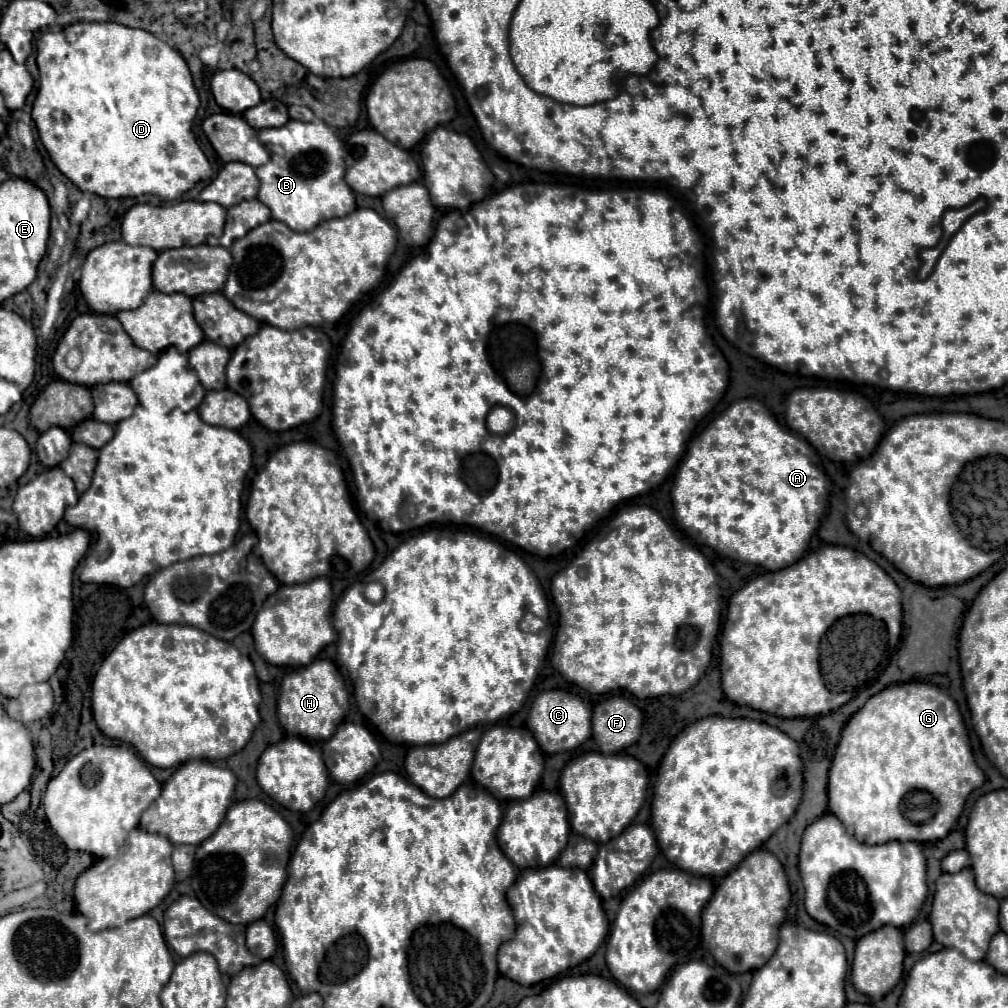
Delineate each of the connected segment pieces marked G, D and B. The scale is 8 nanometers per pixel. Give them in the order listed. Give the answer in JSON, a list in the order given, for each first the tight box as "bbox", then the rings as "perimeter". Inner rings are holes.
[{"bbox":[829,683,983,845],"perimeter":[[[901,683],[901,685],[885,687],[881,693],[873,695],[845,725],[845,729],[841,733],[841,741],[839,741],[835,757],[833,757],[833,763],[831,763],[831,769],[829,769],[829,811],[847,827],[847,831],[853,831],[857,841],[867,843],[867,845],[879,845],[879,843],[887,843],[887,841],[919,841],[919,843],[939,841],[939,839],[945,839],[949,835],[949,831],[955,828],[969,793],[981,785],[983,785],[983,771],[973,759],[973,753],[969,747],[969,737],[965,735],[965,725],[957,703],[937,685]]]},{"bbox":[33,21,211,201],"perimeter":[[[79,21],[63,31],[41,32],[37,41],[37,66],[39,69],[39,91],[37,99],[33,103],[33,121],[39,133],[39,139],[43,147],[47,149],[51,161],[57,165],[57,169],[83,193],[95,193],[105,199],[121,199],[121,197],[139,197],[139,195],[157,195],[165,201],[179,199],[185,191],[189,191],[195,183],[211,177],[211,165],[203,151],[199,149],[195,135],[191,131],[193,117],[199,109],[199,95],[195,91],[191,73],[179,51],[157,39],[153,33],[145,29],[137,29],[119,25],[119,23],[87,23]]]},{"bbox":[255,119,355,231],"perimeter":[[[291,119],[279,129],[259,129],[257,137],[271,155],[267,165],[255,169],[261,181],[257,199],[271,209],[275,221],[283,221],[295,231],[311,231],[315,225],[331,217],[345,217],[355,209],[355,193],[345,183],[345,145],[327,123]]]}]

